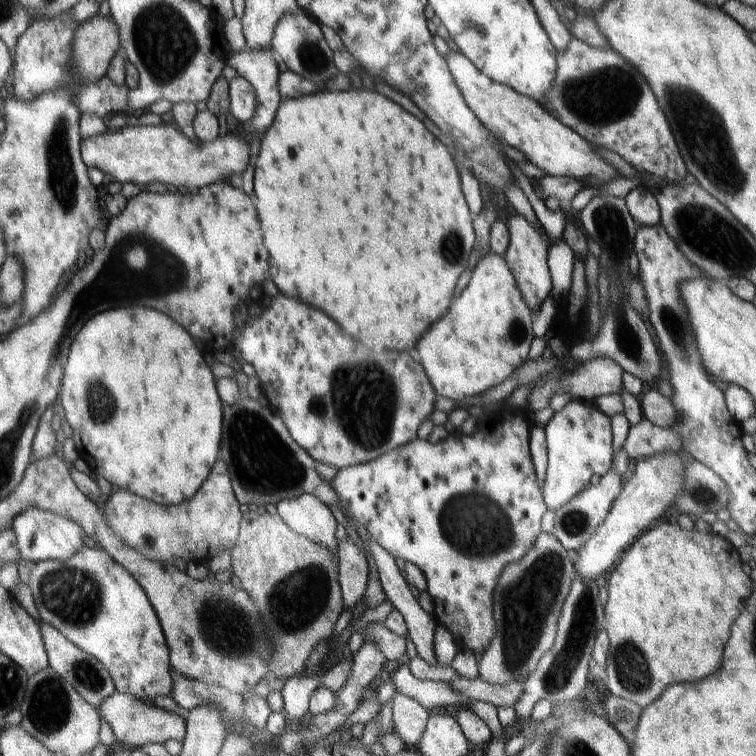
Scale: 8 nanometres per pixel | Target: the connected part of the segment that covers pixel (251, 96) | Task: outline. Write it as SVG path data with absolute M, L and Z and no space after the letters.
M228 75L230 112L240 123L252 120L256 112L256 92L243 76Z

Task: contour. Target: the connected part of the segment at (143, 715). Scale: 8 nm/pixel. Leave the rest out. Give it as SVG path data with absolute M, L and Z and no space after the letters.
M114 691L112 696L105 698L97 709L98 714L110 726L115 738L124 742L131 749L140 749L144 744L163 744L170 738L184 742L186 738L186 723L180 716L170 714L156 705L142 702L131 694Z

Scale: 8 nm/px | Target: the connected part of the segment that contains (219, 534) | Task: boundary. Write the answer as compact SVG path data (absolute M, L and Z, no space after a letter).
M220 457L213 465L200 490L185 503L164 506L119 489L111 492L103 514L114 534L146 560L174 565L176 560L208 565L214 556L230 552L238 540L242 513L232 490L226 462Z

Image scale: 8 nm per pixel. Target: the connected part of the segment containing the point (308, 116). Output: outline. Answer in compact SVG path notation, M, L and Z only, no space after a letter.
M350 87L345 91L338 91L323 88L310 96L284 98L278 107L274 122L264 132L254 164L254 206L258 222L262 226L263 242L270 254L271 280L284 296L306 300L308 304L330 316L347 335L360 340L366 348L384 346L390 350L414 352L414 342L418 340L418 336L422 336L434 320L442 318L448 306L452 304L456 282L466 270L468 256L475 246L473 214L464 200L456 166L453 153L452 156L448 154L440 138L434 138L423 122L374 90L368 92L364 88L356 90Z

